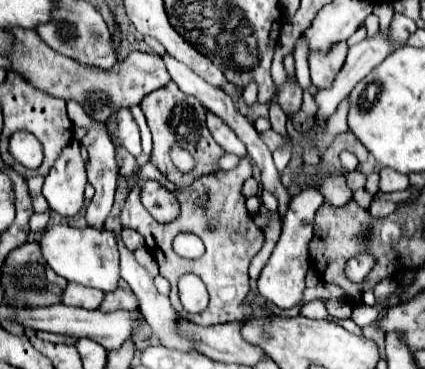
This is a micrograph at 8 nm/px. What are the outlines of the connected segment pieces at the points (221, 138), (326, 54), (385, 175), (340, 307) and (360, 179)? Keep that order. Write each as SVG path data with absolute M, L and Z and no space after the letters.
M208 113L208 129L212 131L212 137L216 139L216 143L226 151L226 153L234 153L238 157L244 157L246 155L246 147L244 143L232 133L232 129L222 121L218 119L216 115Z
M336 43L328 51L310 51L308 53L310 75L316 87L328 87L328 83L332 83L336 71L340 71L340 67L344 65L346 51L348 51L346 43Z
M382 169L380 171L380 191L384 193L394 193L394 191L404 191L408 187L408 177L400 175L392 169Z
M324 301L326 311L336 319L348 319L352 315L352 307L346 301Z
M352 171L352 173L348 173L348 177L346 177L346 183L348 183L348 187L350 187L350 189L352 189L352 193L354 193L354 191L360 191L360 189L364 189L366 177L364 177L360 171Z

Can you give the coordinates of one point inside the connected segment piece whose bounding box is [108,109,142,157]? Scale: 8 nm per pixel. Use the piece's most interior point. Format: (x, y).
(127, 135)

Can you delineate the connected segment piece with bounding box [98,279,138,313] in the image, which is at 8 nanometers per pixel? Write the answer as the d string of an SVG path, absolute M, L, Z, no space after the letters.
M120 279L118 289L112 293L106 293L98 309L102 313L108 313L108 311L118 311L118 309L134 311L136 307L138 307L138 303L136 303L136 297L132 295L132 289L128 287L128 283L124 279Z

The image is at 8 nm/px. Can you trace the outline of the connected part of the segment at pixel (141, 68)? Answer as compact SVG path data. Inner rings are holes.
M12 27L10 33L14 35L14 43L10 47L12 51L8 51L12 71L24 75L26 81L30 81L42 91L48 91L50 95L62 99L76 99L88 115L96 115L98 119L108 117L104 103L114 103L116 107L134 107L140 103L140 99L144 99L144 95L164 87L170 79L164 61L154 53L132 51L124 61L118 61L112 71L100 71L96 67L84 67L68 57L58 55L36 35L34 29Z

